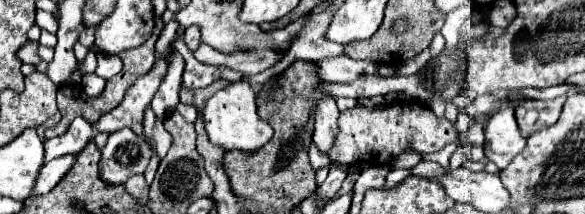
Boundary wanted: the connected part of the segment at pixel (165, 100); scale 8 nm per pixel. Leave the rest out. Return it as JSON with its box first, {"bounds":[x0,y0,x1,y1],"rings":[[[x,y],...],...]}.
{"bounds":[150,48,184,118],"rings":[[[172,48],[170,56],[168,56],[168,72],[164,76],[164,82],[160,84],[160,88],[156,90],[156,94],[154,94],[152,102],[150,102],[150,106],[152,106],[152,110],[154,110],[154,114],[158,118],[164,118],[180,102],[178,92],[182,88],[182,70],[184,70],[184,60]]]}

